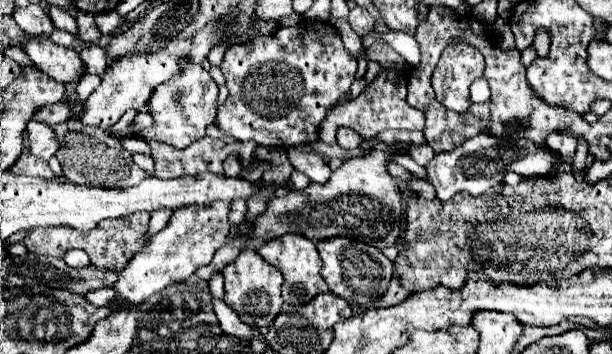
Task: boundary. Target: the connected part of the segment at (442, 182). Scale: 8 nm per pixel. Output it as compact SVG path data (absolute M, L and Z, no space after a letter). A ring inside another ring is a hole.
M486 128L480 134L464 140L454 150L438 152L426 164L426 178L418 178L414 174L412 174L412 178L432 184L436 188L436 194L440 200L450 200L458 192L468 192L472 196L484 194L490 186L494 186L496 182L502 182L502 178L508 170L512 170L520 176L536 176L536 174L546 176L560 164L562 164L562 160L546 144L540 146L536 142L528 142L528 138L522 138L522 148L520 148L514 138L500 140Z

